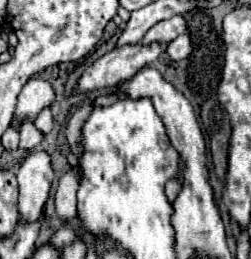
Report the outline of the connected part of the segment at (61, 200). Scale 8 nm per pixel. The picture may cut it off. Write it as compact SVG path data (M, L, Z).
M68 170L58 180L56 196L54 196L54 208L60 220L68 222L76 216L76 190L78 190L78 176Z

